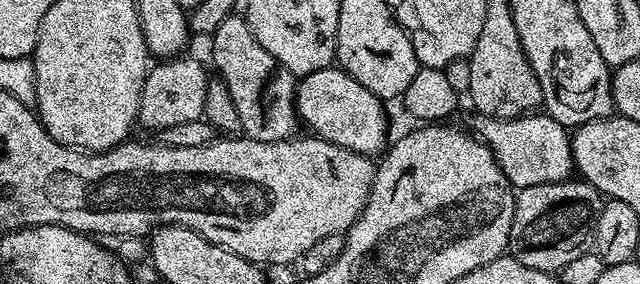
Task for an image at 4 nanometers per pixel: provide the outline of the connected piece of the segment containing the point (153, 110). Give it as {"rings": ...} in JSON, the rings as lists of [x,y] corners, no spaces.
{"rings":[[[176,56],[156,61],[148,69],[147,79],[141,88],[138,125],[158,132],[165,128],[174,128],[177,124],[189,124],[189,120],[203,118],[205,92],[209,81],[207,71],[209,72],[206,65],[190,56]]]}

